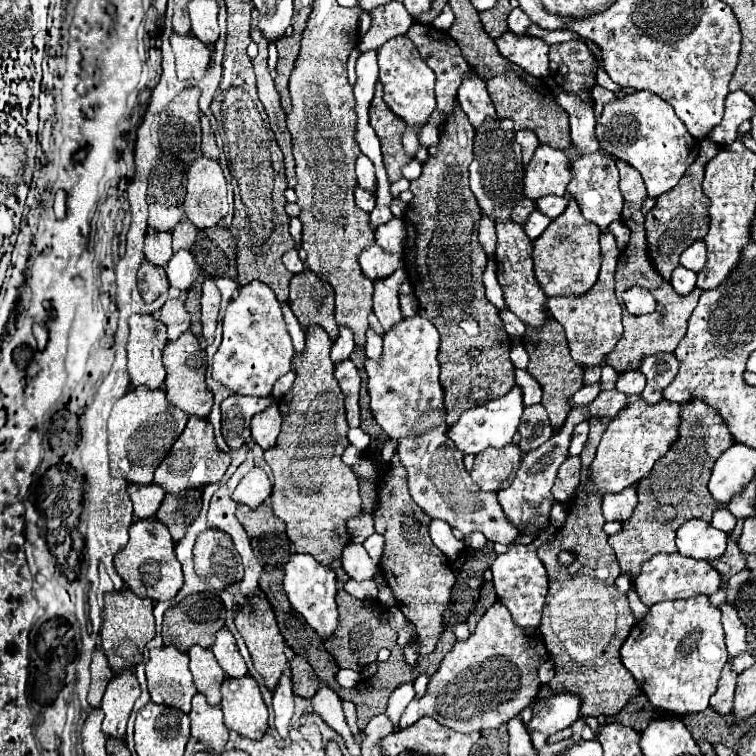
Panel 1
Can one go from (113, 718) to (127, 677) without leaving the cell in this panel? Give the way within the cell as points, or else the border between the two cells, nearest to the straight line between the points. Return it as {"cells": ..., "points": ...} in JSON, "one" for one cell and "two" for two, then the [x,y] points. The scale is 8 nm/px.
{"cells":"one","points":[[124,698]]}

